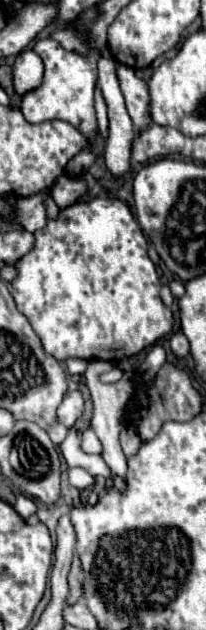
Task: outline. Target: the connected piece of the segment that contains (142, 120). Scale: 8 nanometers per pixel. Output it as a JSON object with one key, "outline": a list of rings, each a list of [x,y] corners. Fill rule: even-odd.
{"outline":[[[117,63],[117,75],[121,81],[121,91],[123,91],[123,97],[127,103],[127,111],[133,119],[135,133],[141,133],[143,129],[147,129],[147,125],[153,123],[151,117],[147,117],[147,105],[149,105],[147,81],[139,79],[133,69],[119,65],[119,63]]]}

